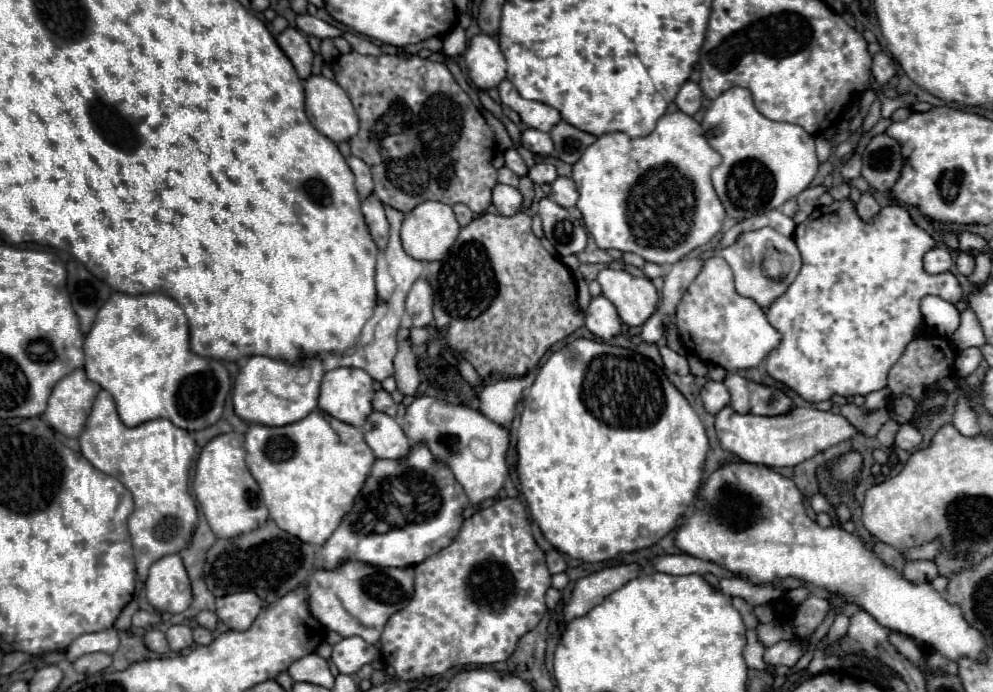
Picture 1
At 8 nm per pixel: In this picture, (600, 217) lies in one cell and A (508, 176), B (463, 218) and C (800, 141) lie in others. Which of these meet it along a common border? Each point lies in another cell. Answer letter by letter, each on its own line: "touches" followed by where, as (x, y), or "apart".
A: apart
B: apart
C: touches (713, 170)

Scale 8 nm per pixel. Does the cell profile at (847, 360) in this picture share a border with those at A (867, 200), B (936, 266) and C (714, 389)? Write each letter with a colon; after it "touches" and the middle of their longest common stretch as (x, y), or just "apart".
A: touches (861, 218)
B: touches (925, 268)
C: apart

